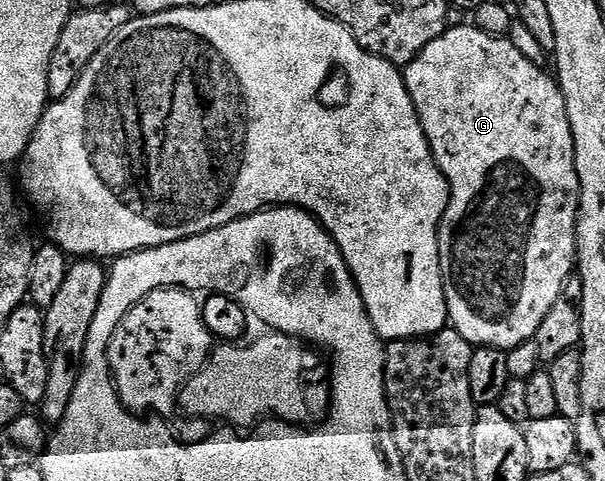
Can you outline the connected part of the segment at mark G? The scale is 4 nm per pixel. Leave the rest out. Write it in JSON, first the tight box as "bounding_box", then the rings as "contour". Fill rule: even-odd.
{"bounding_box":[404,24,580,351],"contour":[[[464,24],[458,28],[447,28],[445,33],[435,39],[432,43],[428,43],[428,47],[424,47],[424,51],[420,51],[420,55],[414,58],[409,65],[405,66],[404,76],[406,78],[406,86],[408,87],[408,95],[412,95],[412,103],[418,112],[420,123],[424,127],[424,135],[430,144],[432,155],[436,159],[436,163],[440,167],[440,171],[450,182],[450,202],[442,216],[442,222],[438,228],[438,242],[440,243],[440,271],[444,279],[444,295],[448,303],[448,315],[450,316],[449,324],[454,330],[462,336],[465,341],[469,341],[475,347],[489,347],[492,349],[500,349],[509,351],[518,345],[524,344],[526,341],[533,341],[536,331],[540,327],[540,323],[544,323],[544,315],[548,315],[548,311],[552,311],[552,307],[563,296],[562,288],[566,285],[570,273],[575,272],[576,262],[578,259],[578,196],[580,195],[580,175],[576,171],[576,151],[574,150],[574,140],[572,139],[572,127],[568,123],[568,111],[564,103],[564,95],[559,87],[557,80],[553,76],[546,74],[547,70],[541,65],[533,65],[528,59],[524,59],[524,55],[520,55],[520,51],[516,51],[516,47],[512,47],[512,43],[506,37],[493,37],[484,31],[475,29],[469,24]]]}

